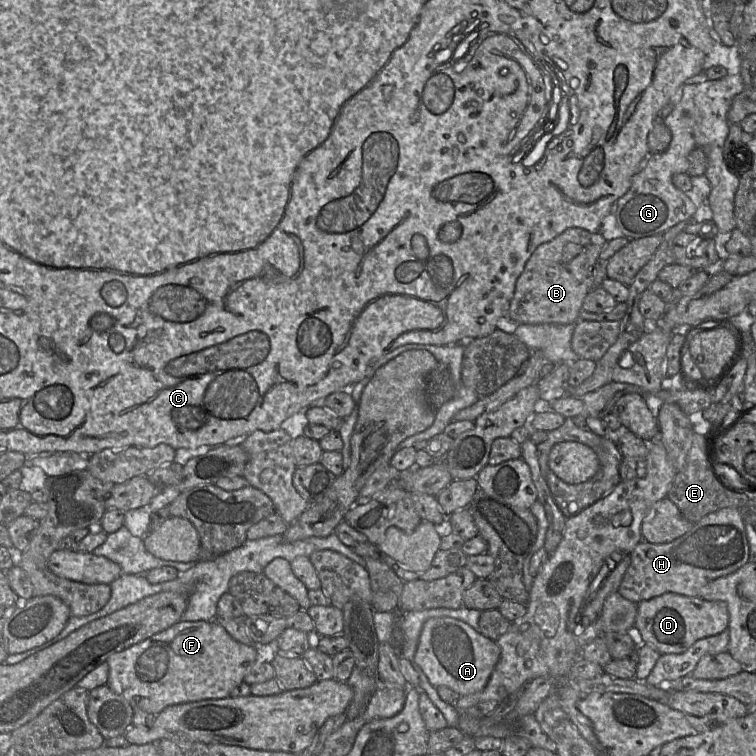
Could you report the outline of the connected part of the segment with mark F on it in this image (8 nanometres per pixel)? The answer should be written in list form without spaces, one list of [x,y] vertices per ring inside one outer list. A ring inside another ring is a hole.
[[[181,620],[110,656],[107,685],[124,697],[132,708],[157,715],[176,704],[230,697],[231,691],[266,654],[266,649],[233,639],[217,620]]]

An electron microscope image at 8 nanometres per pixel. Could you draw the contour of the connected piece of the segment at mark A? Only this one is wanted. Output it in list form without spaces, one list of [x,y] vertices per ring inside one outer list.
[[[433,617],[428,619],[421,629],[413,663],[424,672],[435,688],[445,686],[462,696],[479,692],[486,686],[500,654],[501,650],[496,641],[483,636],[467,623],[451,617]]]

